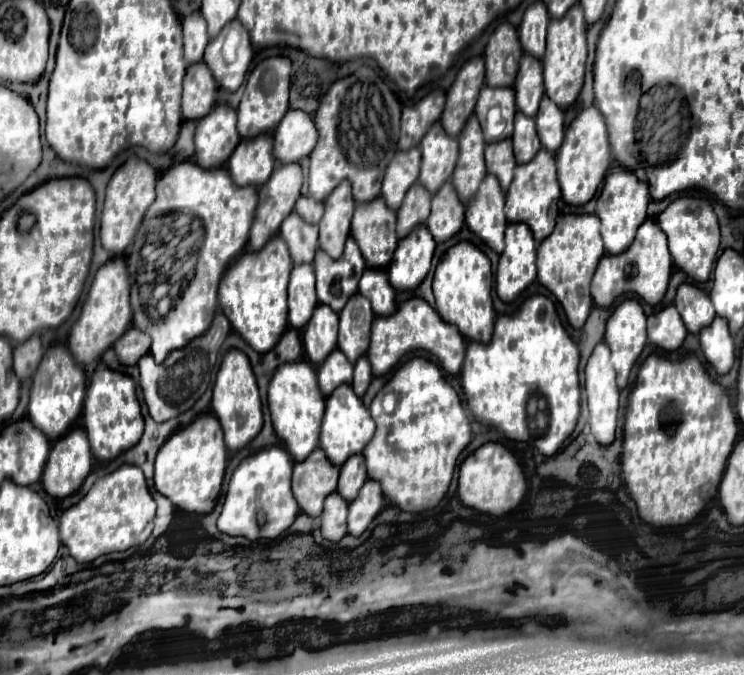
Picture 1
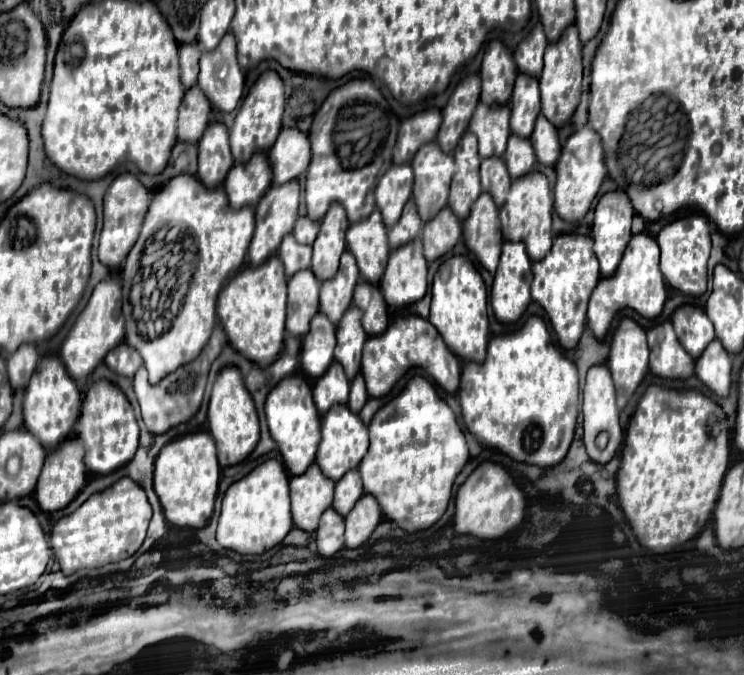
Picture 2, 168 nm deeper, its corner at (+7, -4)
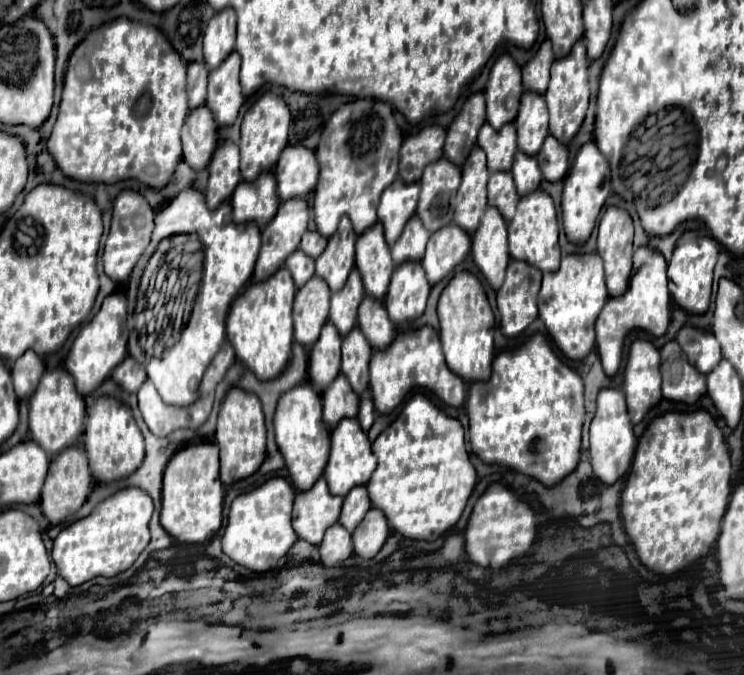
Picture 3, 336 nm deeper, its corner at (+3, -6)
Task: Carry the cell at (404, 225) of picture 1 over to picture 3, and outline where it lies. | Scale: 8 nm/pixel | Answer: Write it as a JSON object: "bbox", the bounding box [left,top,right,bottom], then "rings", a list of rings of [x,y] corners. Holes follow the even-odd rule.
{"bbox":[391,215,429,265],"rings":[[[413,215],[413,219],[409,219],[397,243],[391,247],[393,263],[401,265],[405,261],[421,261],[427,239],[429,239],[429,231],[423,227],[421,219]]]}

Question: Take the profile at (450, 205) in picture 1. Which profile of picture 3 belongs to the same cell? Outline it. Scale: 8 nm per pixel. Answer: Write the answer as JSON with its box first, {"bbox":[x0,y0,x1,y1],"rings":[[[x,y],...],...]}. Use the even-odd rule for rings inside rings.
{"bbox":[421,225,471,285],"rings":[[[447,225],[435,231],[427,243],[425,257],[421,261],[429,285],[445,279],[471,251],[471,235],[457,225]]]}

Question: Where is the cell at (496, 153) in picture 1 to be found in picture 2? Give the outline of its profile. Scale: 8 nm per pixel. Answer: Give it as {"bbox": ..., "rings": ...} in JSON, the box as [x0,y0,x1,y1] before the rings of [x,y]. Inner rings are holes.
{"bbox":[481,157,511,207],"rings":[[[487,157],[481,161],[481,187],[491,193],[495,203],[501,207],[505,203],[511,185],[511,175],[501,157]]]}

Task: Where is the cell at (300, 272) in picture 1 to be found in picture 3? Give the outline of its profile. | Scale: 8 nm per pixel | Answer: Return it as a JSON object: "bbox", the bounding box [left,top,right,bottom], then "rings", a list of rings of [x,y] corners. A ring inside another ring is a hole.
{"bbox":[293,279,331,347],"rings":[[[309,279],[295,295],[293,321],[295,321],[295,341],[311,347],[321,333],[321,327],[327,323],[329,315],[329,297],[331,291],[323,279]]]}

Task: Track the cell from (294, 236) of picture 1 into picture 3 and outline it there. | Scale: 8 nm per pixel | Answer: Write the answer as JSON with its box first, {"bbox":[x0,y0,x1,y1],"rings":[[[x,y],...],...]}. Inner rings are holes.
{"bbox":[285,249,315,289],"rings":[[[301,249],[293,251],[293,253],[287,257],[285,267],[291,271],[297,289],[301,289],[301,287],[315,275],[315,267],[313,267],[313,263],[315,263],[315,261],[309,259],[309,255],[305,255]]]}

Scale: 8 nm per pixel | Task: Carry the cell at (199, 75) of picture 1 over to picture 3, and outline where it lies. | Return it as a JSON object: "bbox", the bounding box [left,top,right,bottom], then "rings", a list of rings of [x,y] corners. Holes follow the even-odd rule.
{"bbox":[183,107,217,169],"rings":[[[207,107],[191,111],[183,125],[183,161],[195,169],[207,169],[213,151],[217,149],[217,123],[209,115]]]}

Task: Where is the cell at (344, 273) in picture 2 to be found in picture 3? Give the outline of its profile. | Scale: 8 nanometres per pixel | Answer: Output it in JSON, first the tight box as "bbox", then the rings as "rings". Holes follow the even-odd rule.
{"bbox":[329,269,365,337],"rings":[[[357,269],[351,271],[345,287],[339,293],[331,295],[331,311],[329,321],[337,327],[337,331],[345,337],[357,323],[357,307],[365,297],[363,282]]]}

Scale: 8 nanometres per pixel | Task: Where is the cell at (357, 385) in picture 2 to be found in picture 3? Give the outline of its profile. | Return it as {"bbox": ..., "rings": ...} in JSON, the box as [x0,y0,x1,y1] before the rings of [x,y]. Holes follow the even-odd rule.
{"bbox":[357,391,375,431],"rings":[[[365,391],[365,395],[361,395],[361,411],[359,411],[357,419],[359,419],[363,431],[369,431],[375,421],[375,407],[373,407],[373,399],[371,399],[369,391]]]}

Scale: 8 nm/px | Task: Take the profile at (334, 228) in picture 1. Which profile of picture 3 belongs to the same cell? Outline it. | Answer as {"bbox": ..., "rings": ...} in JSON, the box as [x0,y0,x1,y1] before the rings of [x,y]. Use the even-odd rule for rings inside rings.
{"bbox":[315,217,357,291],"rings":[[[343,217],[337,233],[329,239],[327,249],[315,261],[317,277],[325,279],[331,291],[339,291],[345,285],[355,265],[355,241],[357,241],[357,233],[353,231],[351,221],[349,217]]]}

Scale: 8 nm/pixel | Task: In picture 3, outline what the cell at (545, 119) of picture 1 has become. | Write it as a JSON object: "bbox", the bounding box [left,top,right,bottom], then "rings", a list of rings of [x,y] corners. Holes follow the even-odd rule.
{"bbox":[537,135,569,183],"rings":[[[553,135],[545,139],[541,151],[537,153],[537,161],[543,171],[543,177],[551,183],[561,181],[569,171],[569,151],[563,143],[553,139]]]}

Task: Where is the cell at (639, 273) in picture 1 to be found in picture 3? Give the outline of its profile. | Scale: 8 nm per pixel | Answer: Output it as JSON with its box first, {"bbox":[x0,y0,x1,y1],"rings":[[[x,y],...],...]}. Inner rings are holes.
{"bbox":[595,253,671,377],"rings":[[[651,253],[647,255],[645,265],[631,277],[625,295],[611,297],[597,319],[597,325],[595,325],[597,353],[601,357],[607,377],[615,377],[615,373],[619,371],[623,361],[621,355],[623,355],[625,337],[631,331],[641,329],[655,337],[661,337],[667,333],[669,319],[671,319],[671,295],[667,289],[667,261],[663,259],[661,253]]]}

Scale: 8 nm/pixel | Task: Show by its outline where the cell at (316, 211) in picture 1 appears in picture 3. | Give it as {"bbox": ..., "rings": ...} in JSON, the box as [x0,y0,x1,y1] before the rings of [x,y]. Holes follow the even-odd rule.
{"bbox":[299,231,327,259],"rings":[[[307,231],[307,233],[303,235],[299,247],[301,247],[301,251],[307,253],[309,257],[317,259],[317,257],[325,251],[325,247],[327,247],[327,239],[325,239],[323,235],[319,235],[317,231]]]}

